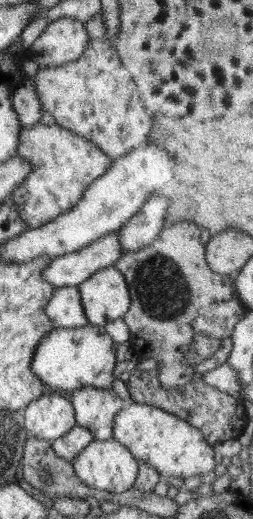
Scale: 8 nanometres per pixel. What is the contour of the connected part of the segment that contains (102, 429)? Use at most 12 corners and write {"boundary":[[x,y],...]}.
{"boundary":[[111,389],[71,394],[77,425],[96,440],[112,438],[123,408]]}

